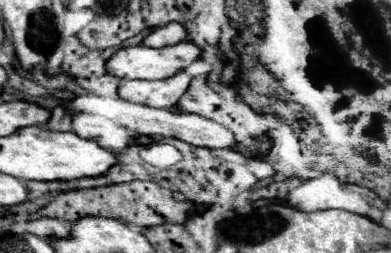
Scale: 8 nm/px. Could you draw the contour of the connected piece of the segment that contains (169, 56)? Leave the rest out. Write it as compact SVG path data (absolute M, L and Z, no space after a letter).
M179 42L165 48L133 46L117 50L107 62L107 70L117 78L163 80L185 70L201 56L201 48L191 42Z

